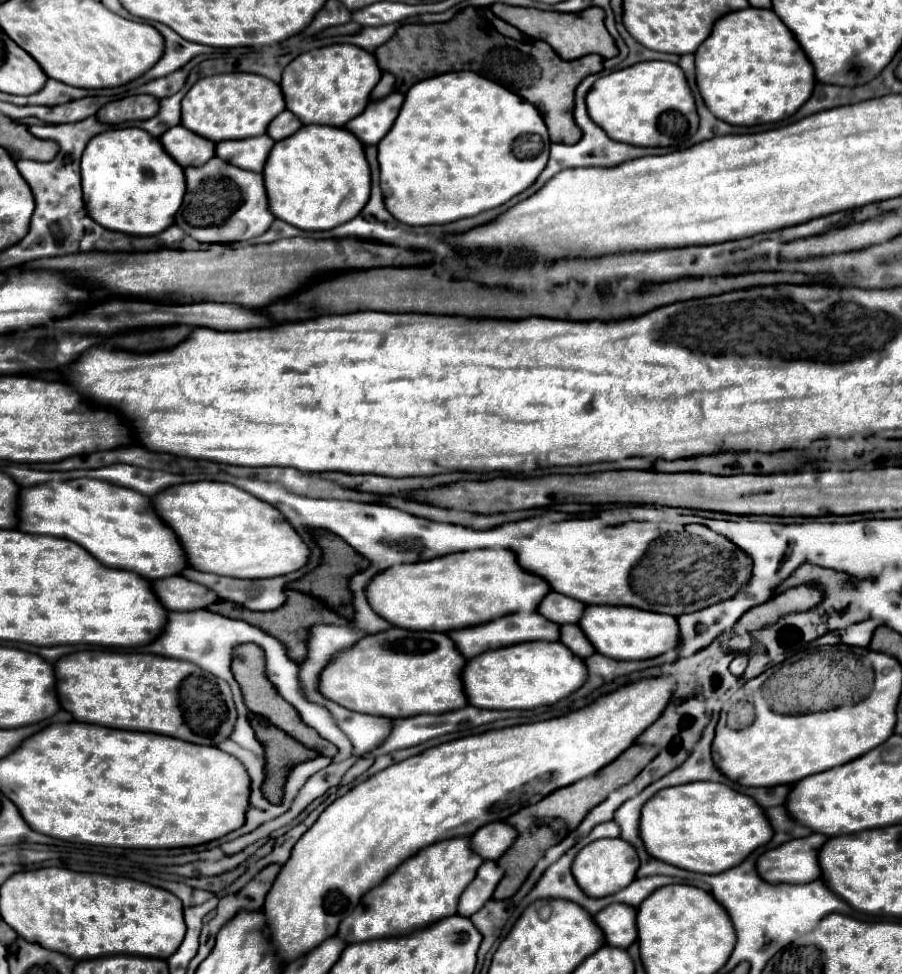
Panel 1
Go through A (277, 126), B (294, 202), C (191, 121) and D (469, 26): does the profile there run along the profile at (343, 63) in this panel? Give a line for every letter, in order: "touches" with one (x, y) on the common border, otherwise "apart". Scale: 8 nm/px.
A: touches (295, 115)
B: touches (323, 124)
C: touches (282, 96)
D: touches (376, 63)

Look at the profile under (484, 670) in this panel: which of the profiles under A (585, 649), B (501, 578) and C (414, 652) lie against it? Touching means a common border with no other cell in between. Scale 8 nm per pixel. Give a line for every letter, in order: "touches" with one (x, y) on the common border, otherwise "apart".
A: touches (571, 650)
B: apart
C: touches (462, 682)

